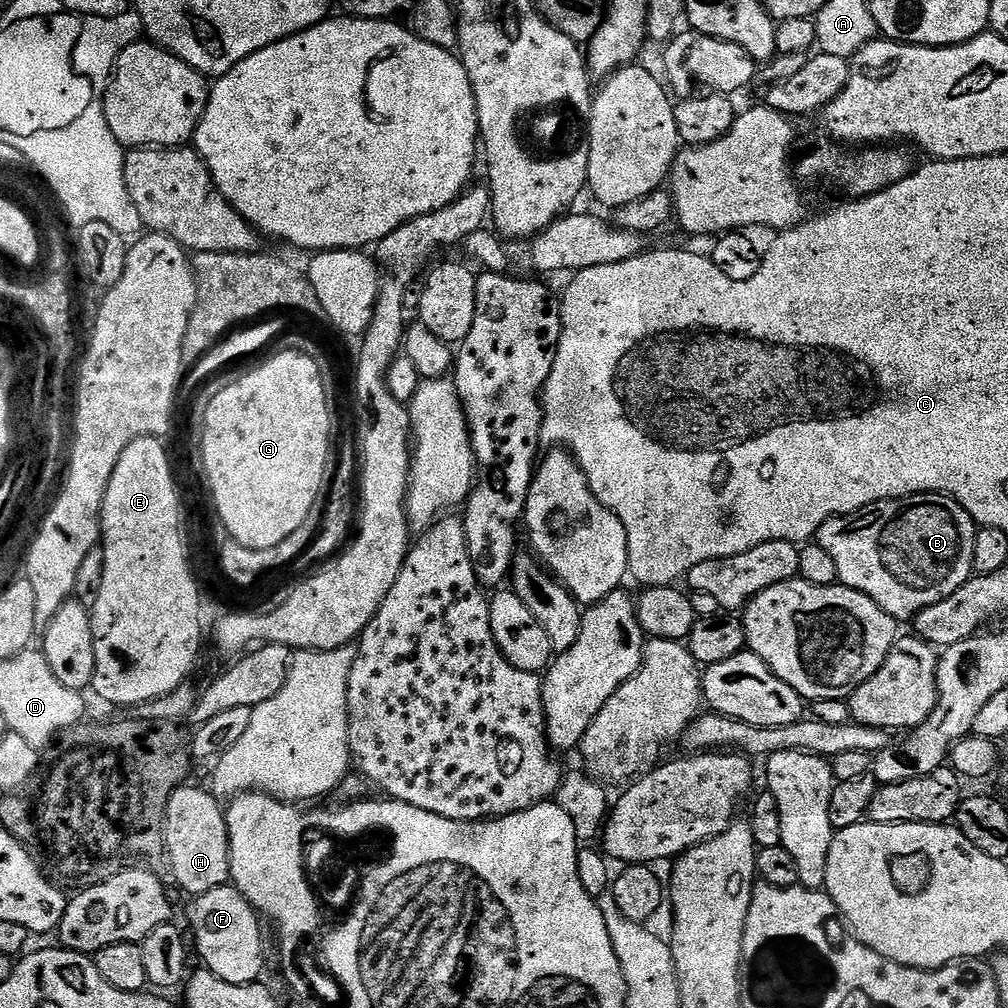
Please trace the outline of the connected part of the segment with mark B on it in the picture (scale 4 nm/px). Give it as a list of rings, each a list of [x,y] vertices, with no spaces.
[[[917,492],[915,496],[903,496],[897,500],[879,500],[862,510],[851,512],[845,516],[832,516],[819,528],[814,540],[815,543],[822,546],[822,550],[826,550],[826,554],[830,554],[830,558],[834,558],[834,562],[838,566],[839,583],[845,584],[847,588],[853,588],[862,594],[866,594],[893,620],[903,622],[903,620],[911,621],[926,606],[934,606],[938,602],[942,602],[942,598],[950,598],[950,594],[954,594],[954,590],[958,590],[964,583],[972,579],[974,575],[972,567],[974,562],[974,538],[977,531],[978,525],[976,521],[957,500],[938,492]]]

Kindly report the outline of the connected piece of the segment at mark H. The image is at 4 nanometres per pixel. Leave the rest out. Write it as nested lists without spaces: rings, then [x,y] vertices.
[[[176,788],[171,795],[167,806],[164,823],[165,853],[167,868],[172,870],[176,884],[184,892],[189,892],[189,897],[195,898],[206,894],[215,888],[225,887],[232,879],[232,839],[228,836],[228,817],[226,808],[221,801],[212,795],[211,791],[200,788]]]

